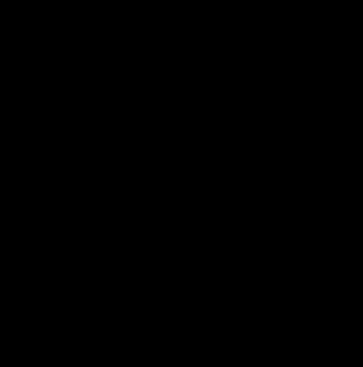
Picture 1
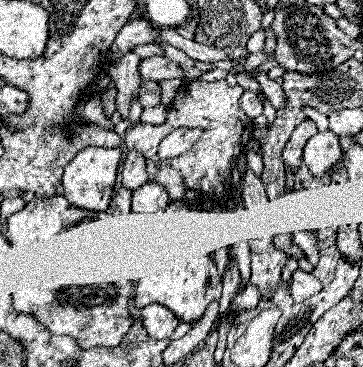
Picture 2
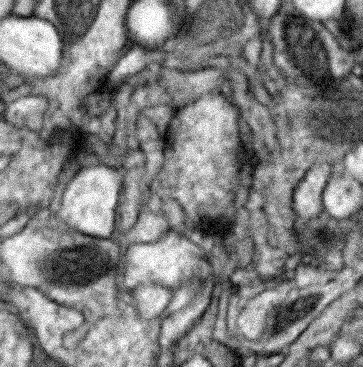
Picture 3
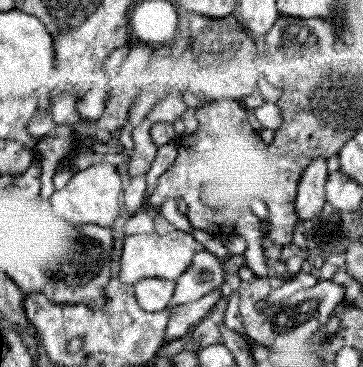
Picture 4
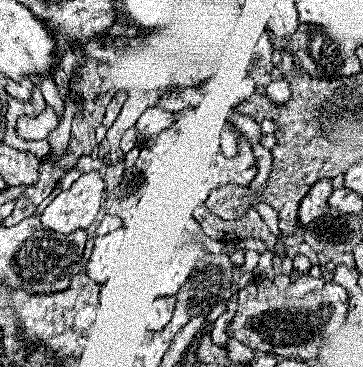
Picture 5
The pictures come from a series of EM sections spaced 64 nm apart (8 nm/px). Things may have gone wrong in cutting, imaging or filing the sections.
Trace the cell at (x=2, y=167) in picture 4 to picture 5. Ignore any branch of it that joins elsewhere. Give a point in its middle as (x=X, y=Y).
(x=20, y=169)

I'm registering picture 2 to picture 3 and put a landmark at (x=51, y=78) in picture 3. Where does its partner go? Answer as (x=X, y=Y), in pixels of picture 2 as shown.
(x=39, y=65)

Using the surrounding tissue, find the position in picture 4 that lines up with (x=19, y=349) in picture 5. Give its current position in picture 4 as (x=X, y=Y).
(x=47, y=363)

